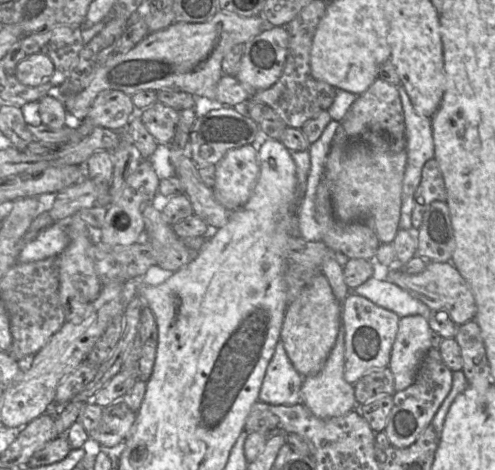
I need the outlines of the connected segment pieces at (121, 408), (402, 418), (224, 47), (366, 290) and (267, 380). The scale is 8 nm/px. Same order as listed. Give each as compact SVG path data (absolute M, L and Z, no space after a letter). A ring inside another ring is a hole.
M122 400L104 407L99 423L88 433L89 438L105 447L121 444L135 422L136 413Z
M431 347L421 360L413 383L393 394L393 407L384 428L390 445L395 448L406 448L413 444L431 423L451 386L452 371L444 363L439 349Z
M218 10L205 23L174 22L165 29L149 33L132 49L120 54L110 55L92 74L89 85L73 97L62 97L62 103L72 118L72 122L81 123L87 117L90 107L97 95L104 90L118 90L131 96L139 91L176 89L193 96L206 97L216 101L217 84L224 75L222 71L223 57L237 44L246 44L266 28L274 27L262 15L243 17L233 12Z
M370 277L363 284L354 289L349 289L349 293L363 296L374 304L394 312L399 318L408 315L421 315L428 319L431 312L429 307L411 296L394 283Z
M279 340L266 369L259 401L275 406L296 405L301 402L303 379L288 358L283 342Z

